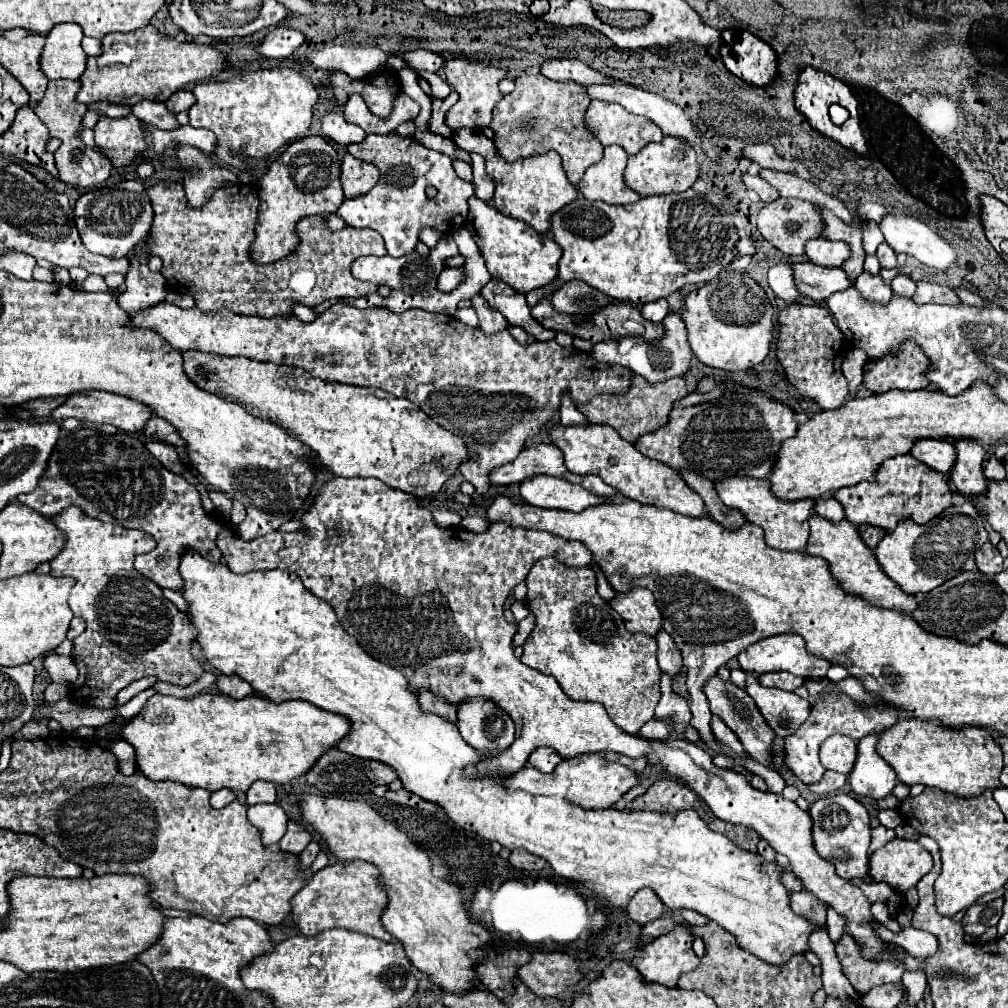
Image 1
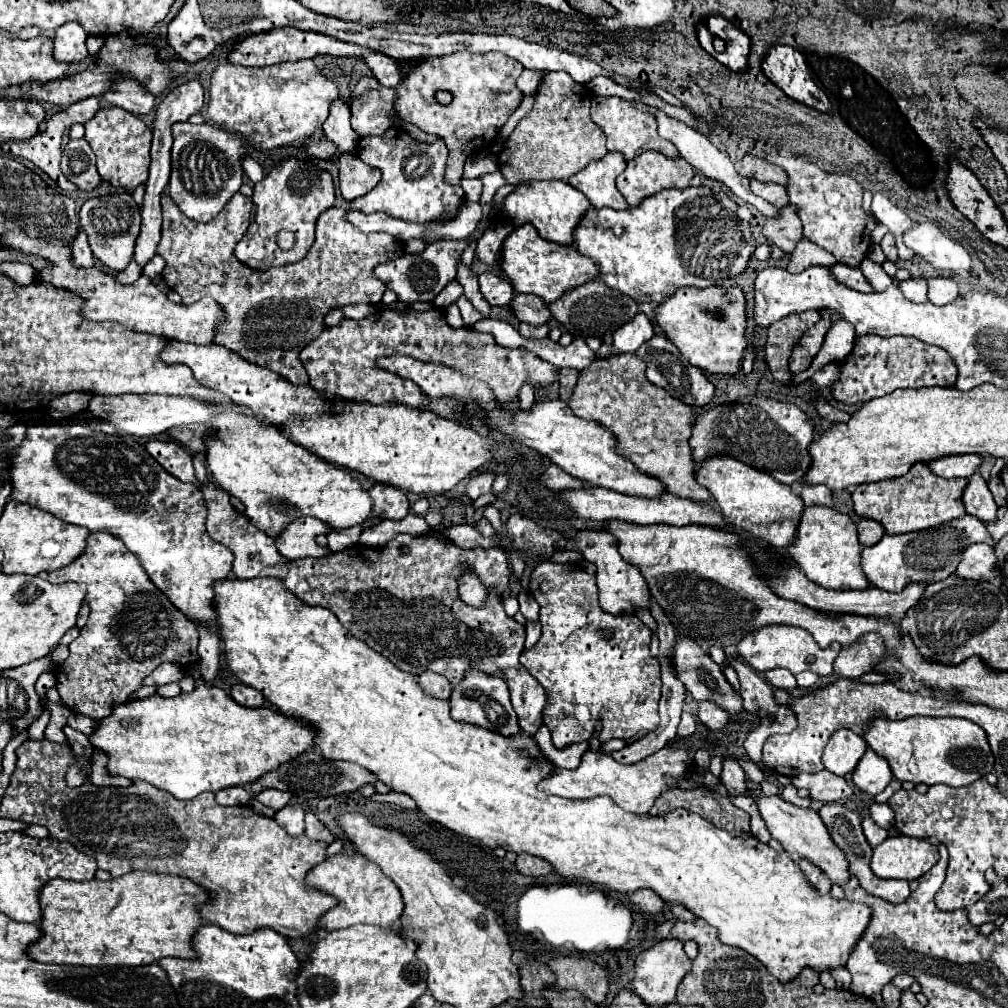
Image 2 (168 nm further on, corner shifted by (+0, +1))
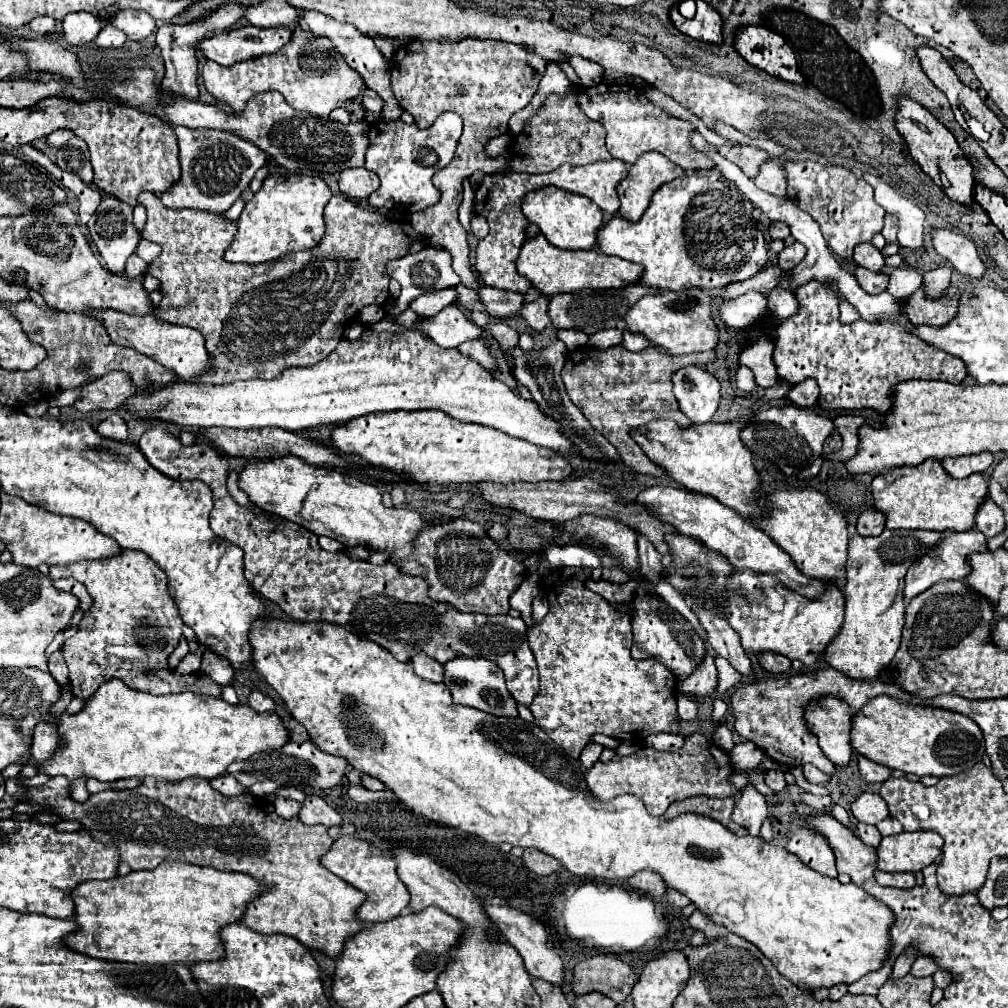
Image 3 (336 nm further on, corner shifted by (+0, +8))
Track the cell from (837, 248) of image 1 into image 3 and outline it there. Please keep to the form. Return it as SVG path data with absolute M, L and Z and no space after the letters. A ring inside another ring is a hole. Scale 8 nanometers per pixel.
M795 241L793 245L787 245L781 253L779 253L779 267L783 269L783 271L791 271L793 267L797 267L801 261L803 261L803 255L805 255L807 251L805 251L805 247L799 243L799 241Z

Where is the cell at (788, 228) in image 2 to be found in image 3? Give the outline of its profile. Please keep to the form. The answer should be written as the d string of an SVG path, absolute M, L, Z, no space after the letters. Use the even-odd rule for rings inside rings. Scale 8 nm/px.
M773 221L771 227L769 227L769 235L771 235L771 239L787 239L791 235L791 231L789 231L789 227L785 223Z

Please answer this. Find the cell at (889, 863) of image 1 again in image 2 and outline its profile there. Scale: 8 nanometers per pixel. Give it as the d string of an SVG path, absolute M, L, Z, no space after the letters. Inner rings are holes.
M911 836L887 838L873 848L871 870L879 878L899 878L913 882L929 872L939 860L937 846Z

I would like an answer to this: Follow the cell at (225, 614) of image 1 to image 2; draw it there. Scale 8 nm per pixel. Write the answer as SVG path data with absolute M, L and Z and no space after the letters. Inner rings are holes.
M223 578L223 582L215 580L211 588L215 590L215 622L225 644L223 652L229 670L243 684L259 690L279 712L311 724L317 730L315 744L325 758L355 762L375 772L391 790L409 794L429 820L461 836L475 838L489 848L503 846L515 854L529 852L539 856L565 878L589 880L621 894L651 888L665 902L683 904L697 918L715 926L723 944L743 948L755 956L779 982L789 982L803 966L811 966L817 972L843 966L863 934L871 916L865 904L833 900L829 894L819 896L787 852L777 854L755 836L735 838L685 808L665 816L641 816L623 812L607 796L571 800L545 794L537 784L553 772L553 766L543 758L531 736L519 732L507 738L479 726L455 722L449 714L449 702L427 698L415 676L401 672L379 652L349 634L331 610L301 602L279 578Z

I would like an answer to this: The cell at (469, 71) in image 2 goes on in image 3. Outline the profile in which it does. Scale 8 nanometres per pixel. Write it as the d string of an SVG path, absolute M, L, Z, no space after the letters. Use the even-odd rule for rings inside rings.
M465 39L463 43L453 43L451 47L431 41L407 41L399 47L391 61L391 87L395 99L407 113L413 115L417 127L431 125L437 115L445 111L453 111L463 119L463 135L453 161L433 175L433 185L441 191L439 203L413 213L409 223L417 233L425 235L431 245L439 243L451 253L455 273L461 277L461 283L471 289L479 289L479 285L475 285L475 277L471 273L467 231L457 219L463 179L479 169L488 175L510 168L507 152L493 159L485 153L485 145L493 137L509 131L507 123L511 115L531 101L541 77L545 75L545 67L545 59L539 59L539 55L527 55L527 51L523 53L521 47L477 39Z

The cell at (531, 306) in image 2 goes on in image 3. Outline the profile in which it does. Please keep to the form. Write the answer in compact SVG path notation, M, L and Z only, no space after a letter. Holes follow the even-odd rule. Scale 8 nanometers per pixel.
M479 287L477 291L479 301L485 305L487 313L499 319L517 315L525 303L523 295L515 295L513 291L501 291L501 289L493 289L493 287Z

